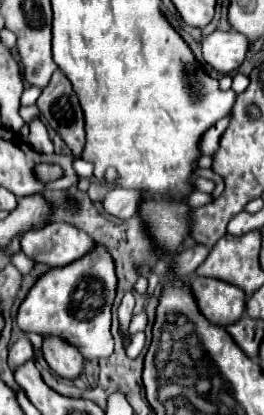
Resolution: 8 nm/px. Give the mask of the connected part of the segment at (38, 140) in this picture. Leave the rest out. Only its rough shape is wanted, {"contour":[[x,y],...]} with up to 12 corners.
{"contour":[[36,116],[28,122],[26,142],[44,154],[52,154],[54,146],[48,138],[44,122]]}

